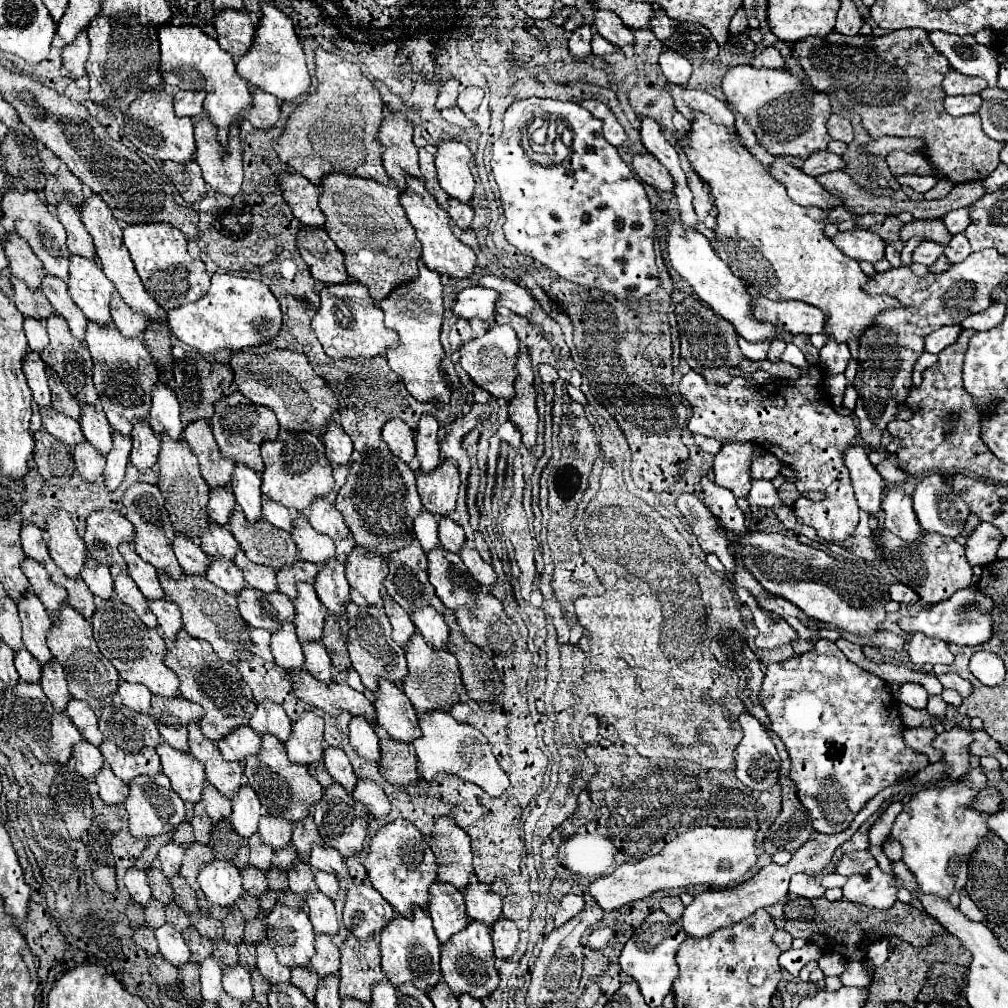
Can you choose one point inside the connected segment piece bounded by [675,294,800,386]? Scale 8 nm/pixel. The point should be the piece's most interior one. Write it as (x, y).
(708, 341)

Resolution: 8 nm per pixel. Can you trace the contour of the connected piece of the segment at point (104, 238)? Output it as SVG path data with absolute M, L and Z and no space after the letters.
M91 196L83 202L81 206L81 220L87 228L87 232L91 234L93 242L95 242L95 248L97 248L97 256L101 260L101 268L105 272L105 276L113 282L113 286L117 288L117 292L121 294L121 298L125 300L125 304L129 304L129 308L137 314L143 314L147 320L159 320L159 322L167 322L167 312L157 306L157 302L151 300L151 296L145 292L143 284L141 284L141 278L137 276L137 272L133 272L133 262L131 262L131 256L129 252L125 250L125 244L123 244L123 230L119 228L119 222L117 218L109 212L107 204L99 198L99 196Z

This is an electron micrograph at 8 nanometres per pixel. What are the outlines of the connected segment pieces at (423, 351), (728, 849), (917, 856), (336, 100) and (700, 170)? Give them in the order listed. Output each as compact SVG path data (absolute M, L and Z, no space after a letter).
M419 262L419 278L391 292L381 302L381 310L385 312L385 326L393 328L399 334L399 348L387 354L391 370L399 378L403 378L405 388L419 402L441 404L441 406L449 404L451 386L449 386L447 374L441 370L441 362L445 360L445 350L439 340L441 326L445 320L441 276L425 268L423 262Z
M701 826L691 828L687 832L677 834L665 848L653 856L651 860L641 860L635 864L623 864L613 874L597 878L589 886L589 894L595 898L601 910L611 912L629 902L641 900L651 896L655 890L665 888L683 888L695 884L715 884L721 888L729 888L749 872L749 868L757 862L757 846L755 846L757 832L753 828L713 828Z
M977 766L949 786L923 788L911 794L909 804L903 806L901 814L897 814L891 836L901 844L901 860L913 872L921 894L949 900L953 892L963 892L967 884L969 858L991 834L991 828L987 826L989 814L973 808L973 800L983 788L987 788L985 768Z
M321 46L315 50L315 64L319 80L317 90L289 116L287 128L275 146L279 158L315 186L319 186L327 174L337 172L389 184L389 176L381 160L383 144L377 140L385 106L379 90L357 64L329 54Z
M695 112L695 120L691 122L691 130L687 138L679 138L691 166L695 172L711 186L711 194L717 206L717 228L715 228L715 252L729 266L729 270L745 280L745 284L755 286L755 292L769 300L801 300L825 312L825 334L833 336L837 342L859 340L873 324L875 318L883 310L901 308L897 298L889 296L871 296L863 290L869 282L869 276L859 268L855 260L843 256L837 246L825 236L825 226L829 223L850 220L857 215L849 212L844 206L827 211L819 206L799 206L789 198L783 184L777 184L763 170L763 166L741 146L739 138L735 138L725 126L711 122L709 116Z

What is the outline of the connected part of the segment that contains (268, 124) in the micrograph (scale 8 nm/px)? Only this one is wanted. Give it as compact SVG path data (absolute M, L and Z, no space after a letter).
M253 92L253 110L247 112L243 118L249 120L259 130L269 130L281 116L281 106L275 96L265 92Z

